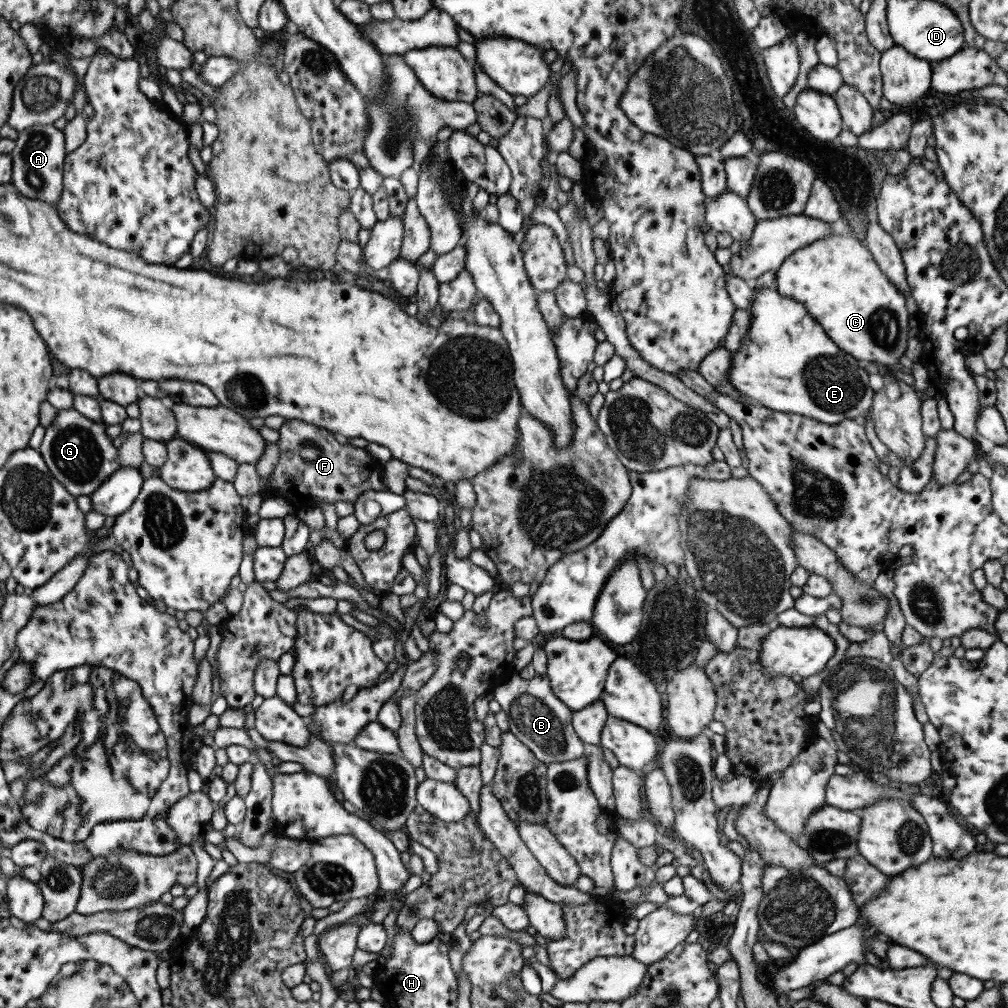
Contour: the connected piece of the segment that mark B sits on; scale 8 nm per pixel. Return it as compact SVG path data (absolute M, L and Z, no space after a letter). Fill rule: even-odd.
M513 674L491 691L494 701L506 714L508 731L515 735L539 762L548 765L553 762L575 760L582 756L584 745L571 724L573 711L551 692L546 676L534 675L531 680L523 680L518 674Z

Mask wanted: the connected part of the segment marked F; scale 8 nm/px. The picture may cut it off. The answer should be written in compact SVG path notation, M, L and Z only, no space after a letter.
M285 419L277 432L278 461L267 478L260 478L255 473L253 464L237 465L237 472L230 483L240 497L252 494L260 496L262 500L265 497L281 497L292 504L296 513L313 506L320 509L325 503L331 504L338 500L352 502L366 490L388 490L382 479L384 465L376 461L366 448L358 448L349 443L339 444L330 432L297 419Z

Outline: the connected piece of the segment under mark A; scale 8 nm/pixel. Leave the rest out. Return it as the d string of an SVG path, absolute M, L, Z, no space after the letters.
M34 124L18 131L14 149L8 153L13 163L11 186L25 198L55 205L62 189L62 162L65 158L64 136L52 124Z

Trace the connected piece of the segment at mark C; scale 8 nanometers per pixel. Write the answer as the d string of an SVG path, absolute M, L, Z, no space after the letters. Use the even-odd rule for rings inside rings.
M846 234L824 236L790 254L774 271L775 290L784 297L794 298L802 303L805 312L821 325L825 334L843 352L852 355L855 360L865 360L881 365L897 364L907 348L907 332L913 323L905 310L904 296L887 275L879 270L871 253L863 243Z

